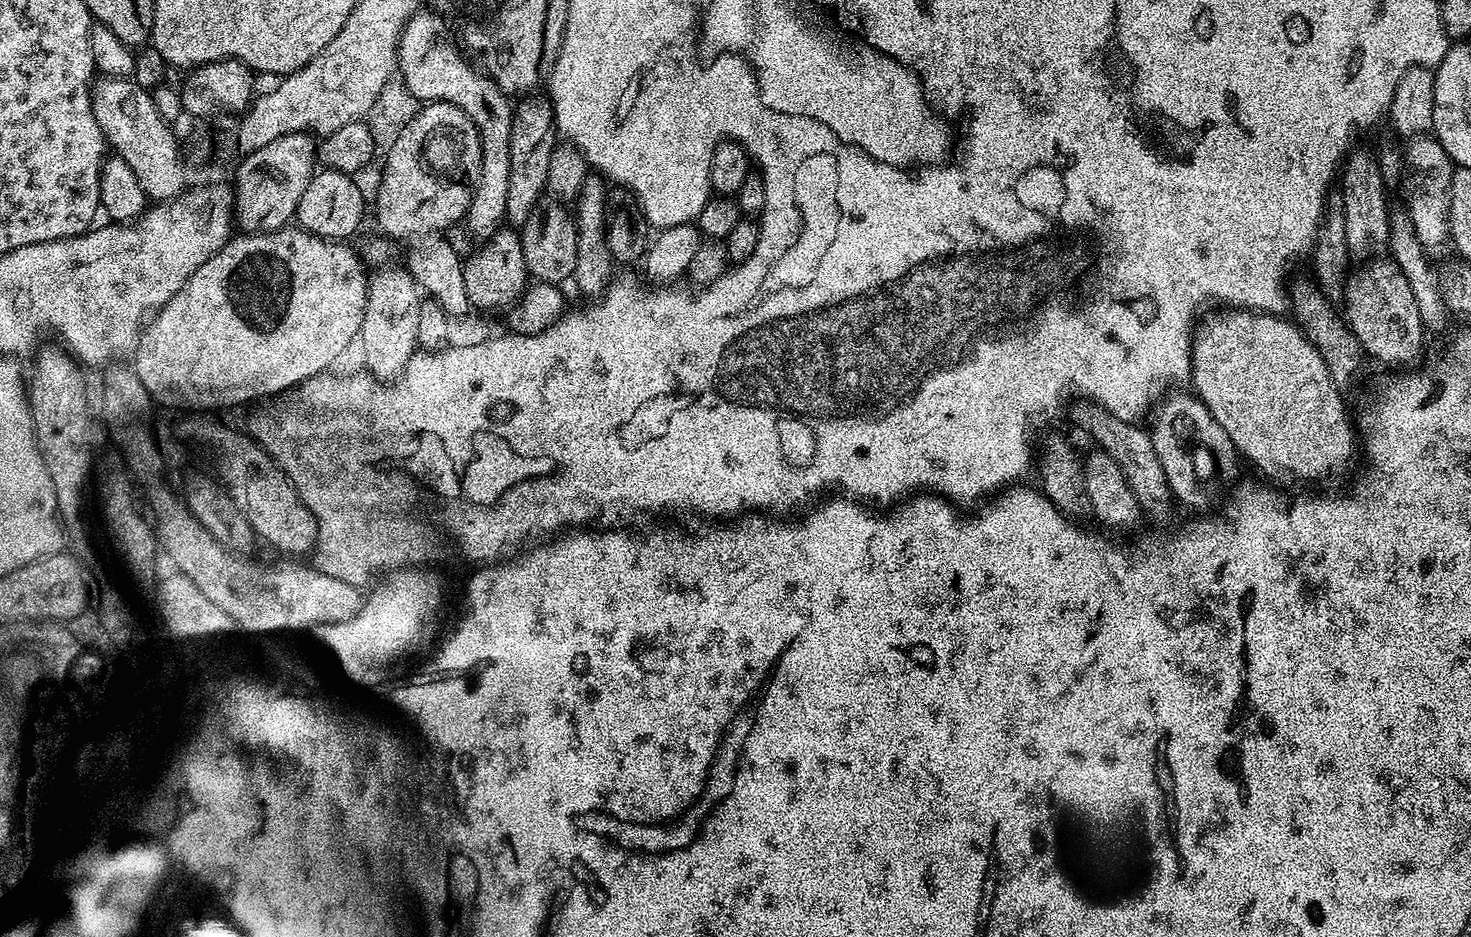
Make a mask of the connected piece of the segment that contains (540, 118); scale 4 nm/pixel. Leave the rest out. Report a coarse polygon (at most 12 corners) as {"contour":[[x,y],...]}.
{"contour":[[552,105],[515,107],[509,212],[523,229],[537,215],[557,141]]}

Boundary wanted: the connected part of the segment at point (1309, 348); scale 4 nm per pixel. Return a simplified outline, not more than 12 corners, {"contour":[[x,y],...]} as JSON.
{"contour":[[1252,312],[1195,333],[1190,384],[1280,484],[1358,436],[1322,354]]}

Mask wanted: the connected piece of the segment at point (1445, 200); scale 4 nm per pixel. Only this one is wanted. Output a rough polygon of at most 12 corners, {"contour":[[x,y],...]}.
{"contour":[[1431,135],[1402,152],[1406,213],[1424,252],[1450,244],[1454,165]]}

